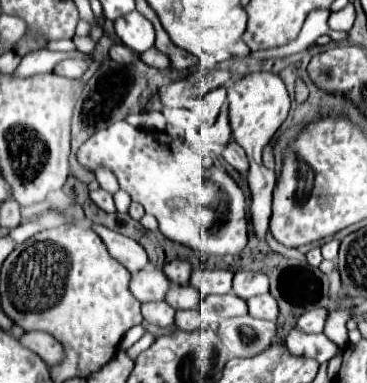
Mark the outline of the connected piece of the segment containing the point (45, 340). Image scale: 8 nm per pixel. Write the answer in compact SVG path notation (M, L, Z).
M29 331L29 333L25 333L19 341L21 341L27 349L35 351L49 367L59 365L59 363L63 361L63 357L65 357L63 345L61 345L55 337L43 333L43 331Z

